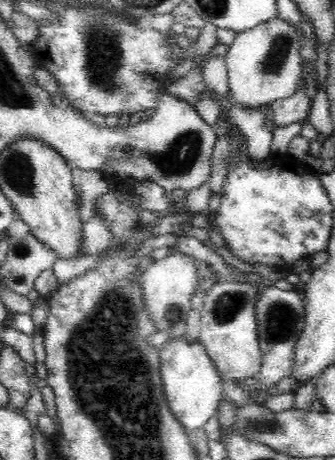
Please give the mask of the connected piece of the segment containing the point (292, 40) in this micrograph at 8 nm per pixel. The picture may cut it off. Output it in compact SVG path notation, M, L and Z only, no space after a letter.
M275 17L261 25L238 33L226 53L229 91L243 109L262 111L279 99L298 93L299 79L303 77L299 55L299 27Z

